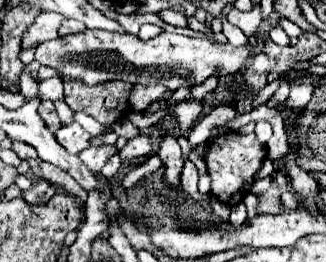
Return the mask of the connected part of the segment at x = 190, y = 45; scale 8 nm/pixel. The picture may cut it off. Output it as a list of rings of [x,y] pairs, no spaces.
[[[85,29],[81,33],[73,33],[73,35],[65,35],[65,37],[57,37],[53,41],[45,41],[41,45],[37,45],[35,51],[35,59],[45,65],[51,67],[59,77],[73,77],[83,81],[89,87],[95,87],[99,83],[105,81],[127,81],[127,83],[141,83],[141,85],[165,85],[171,91],[179,89],[179,87],[187,87],[187,85],[197,85],[203,83],[209,75],[213,75],[217,69],[223,71],[223,75],[229,73],[237,73],[241,69],[245,69],[247,59],[251,55],[251,47],[231,47],[227,45],[215,45],[209,43],[205,39],[193,39],[187,35],[177,35],[177,33],[161,33],[153,39],[139,39],[137,35],[131,33],[111,33],[111,31],[101,31],[101,29]]]

